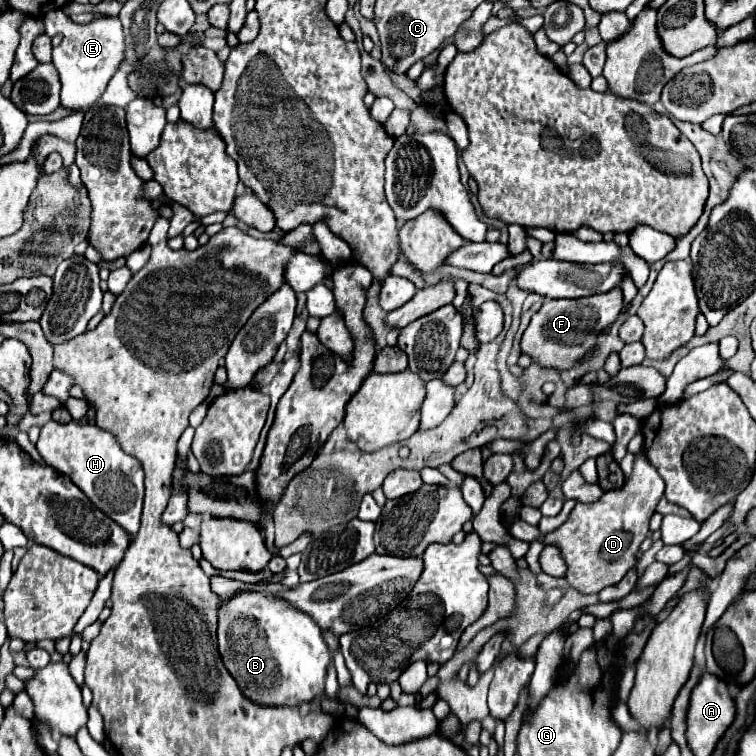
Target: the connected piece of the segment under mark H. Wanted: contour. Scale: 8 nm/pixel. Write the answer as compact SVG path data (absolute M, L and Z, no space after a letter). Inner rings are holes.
M48 421L40 431L36 447L50 467L68 475L88 499L112 517L112 521L116 521L126 533L138 533L144 501L144 471L138 459L120 449L112 433L102 431L96 425L78 425L76 421L70 421L68 425Z

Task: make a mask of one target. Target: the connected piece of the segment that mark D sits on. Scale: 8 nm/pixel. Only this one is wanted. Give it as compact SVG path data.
M636 453L634 469L620 489L606 491L594 503L576 503L568 521L544 537L544 543L556 543L566 561L566 581L584 595L598 593L608 585L616 585L634 565L640 543L648 537L648 523L664 493L664 481L656 467Z

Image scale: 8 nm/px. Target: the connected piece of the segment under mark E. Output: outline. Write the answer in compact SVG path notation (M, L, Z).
M60 9L50 11L44 15L46 33L62 33L64 39L52 51L52 63L56 65L62 81L62 95L60 103L68 109L86 109L94 101L100 99L108 81L118 71L124 59L124 33L118 17L102 17L94 19L92 23L78 25L70 17L66 17Z

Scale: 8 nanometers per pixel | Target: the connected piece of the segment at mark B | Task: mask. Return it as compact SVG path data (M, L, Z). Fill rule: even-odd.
M240 591L232 599L220 603L218 611L218 651L230 675L242 693L260 705L298 705L312 701L324 691L326 669L332 661L330 649L322 639L322 629L300 609L292 609L288 601L266 591Z

